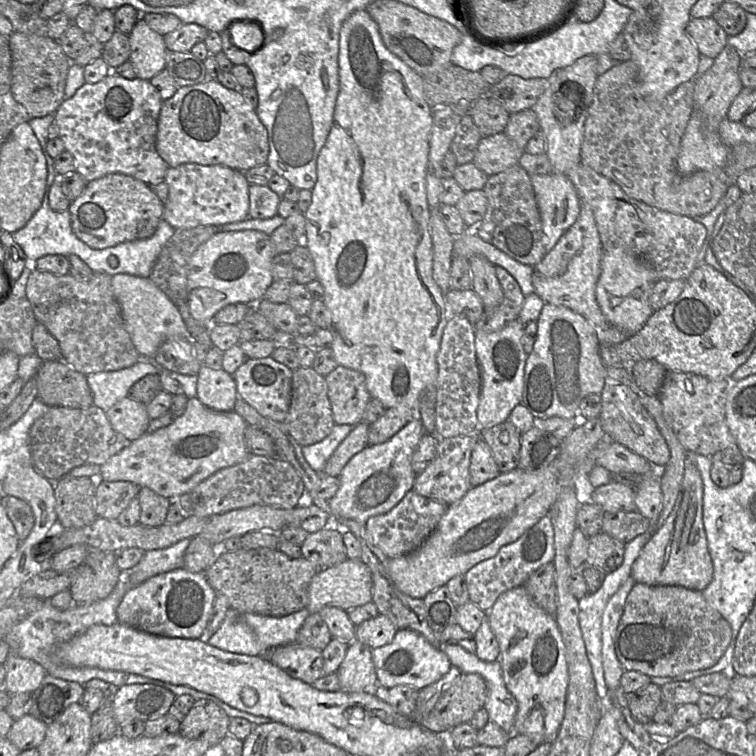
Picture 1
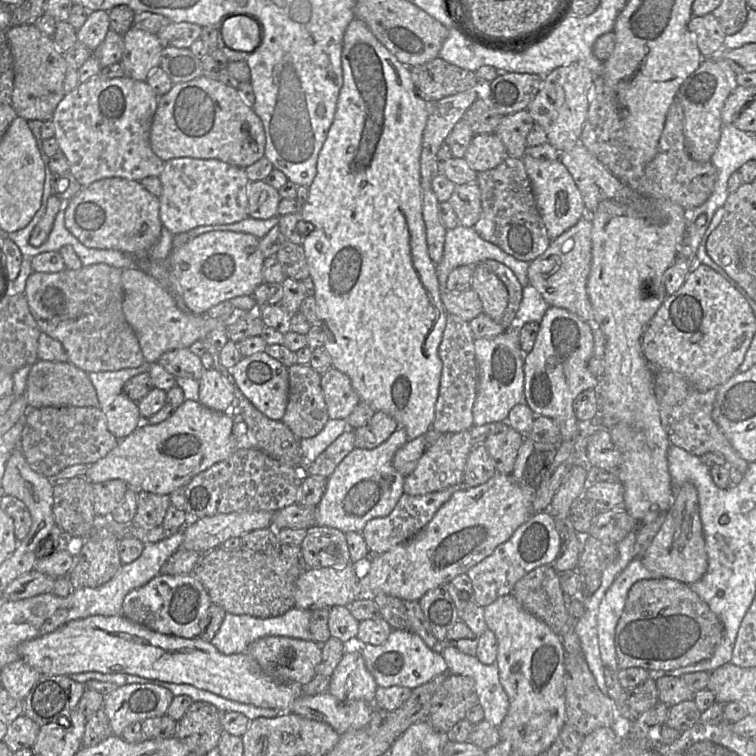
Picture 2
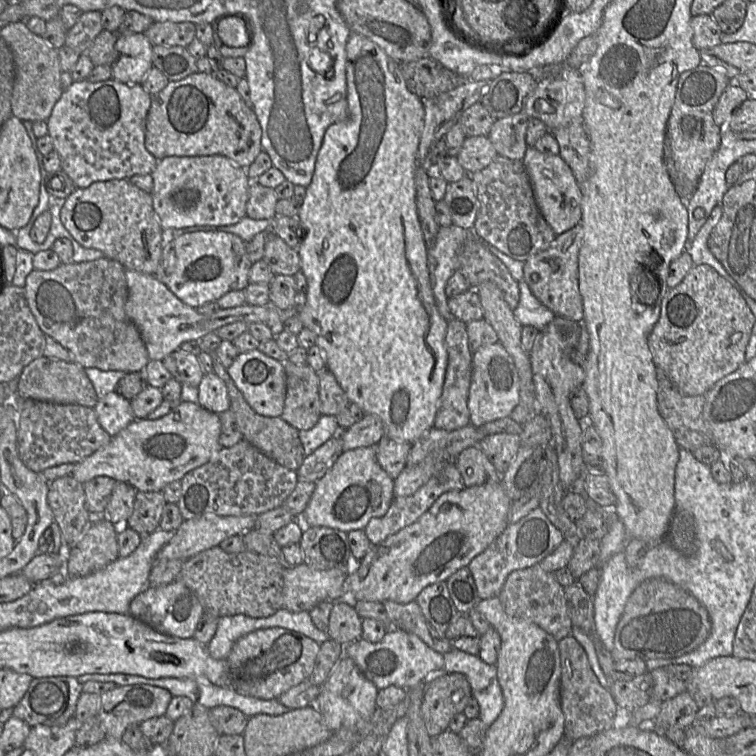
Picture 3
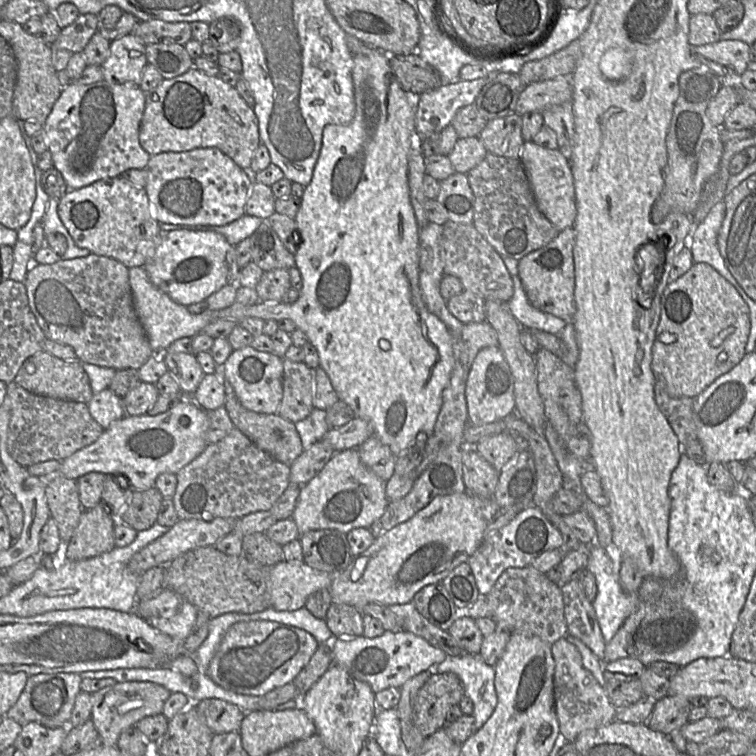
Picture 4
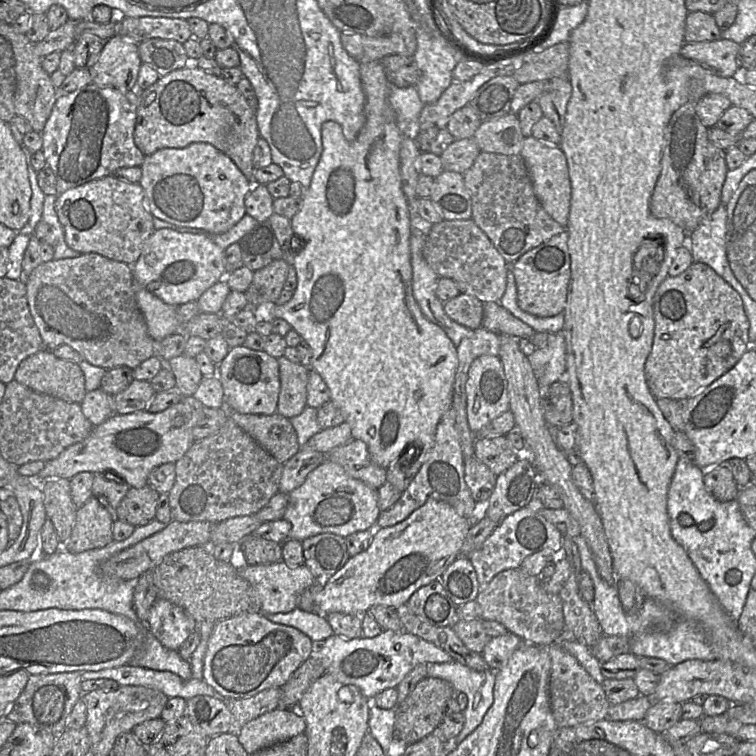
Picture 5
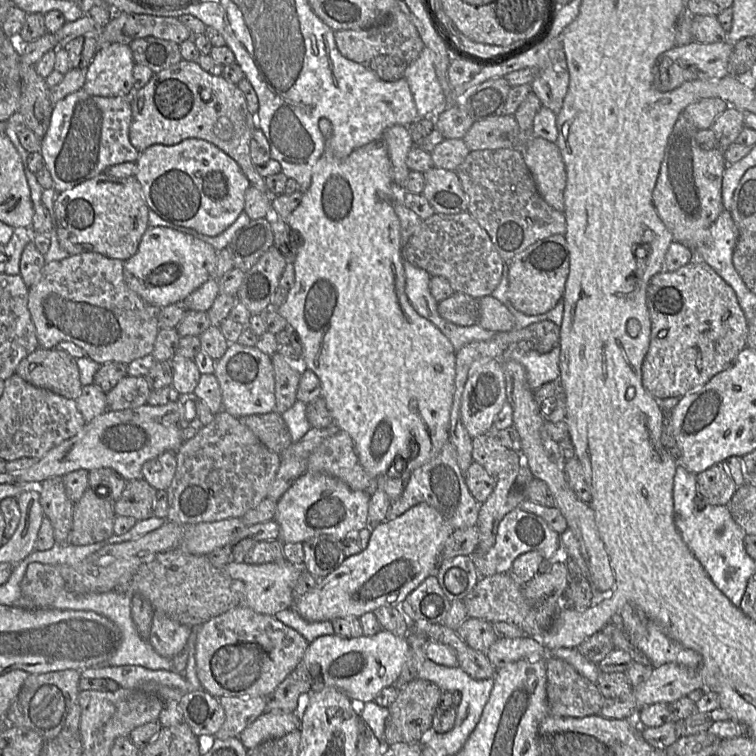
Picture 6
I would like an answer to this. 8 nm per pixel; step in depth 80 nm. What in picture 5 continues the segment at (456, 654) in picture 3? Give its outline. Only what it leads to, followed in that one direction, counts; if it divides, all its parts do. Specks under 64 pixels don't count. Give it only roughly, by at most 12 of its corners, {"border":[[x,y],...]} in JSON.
{"border":[[455,660],[426,663],[427,677],[448,681],[467,696],[460,733],[452,750],[482,722],[494,701],[495,672]]}

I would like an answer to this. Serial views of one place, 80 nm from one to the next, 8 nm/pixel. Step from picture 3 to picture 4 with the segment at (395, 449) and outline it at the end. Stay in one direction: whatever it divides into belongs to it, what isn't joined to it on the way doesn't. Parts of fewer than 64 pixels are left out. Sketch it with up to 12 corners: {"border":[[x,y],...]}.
{"border":[[376,436],[357,450],[382,480],[395,473],[397,456]]}

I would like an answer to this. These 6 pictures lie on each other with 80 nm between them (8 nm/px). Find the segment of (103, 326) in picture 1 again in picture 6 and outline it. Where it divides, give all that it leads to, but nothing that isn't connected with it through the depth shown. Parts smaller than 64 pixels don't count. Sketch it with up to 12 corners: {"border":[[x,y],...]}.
{"border":[[99,253],[46,263],[29,288],[39,347],[99,364],[151,354],[159,308]]}

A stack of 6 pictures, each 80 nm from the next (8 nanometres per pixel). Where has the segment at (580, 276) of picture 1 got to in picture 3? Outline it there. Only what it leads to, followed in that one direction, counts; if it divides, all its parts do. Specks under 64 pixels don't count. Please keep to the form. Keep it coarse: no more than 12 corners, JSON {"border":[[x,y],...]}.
{"border":[[583,228],[557,235],[524,262],[524,281],[541,304],[576,323]]}

